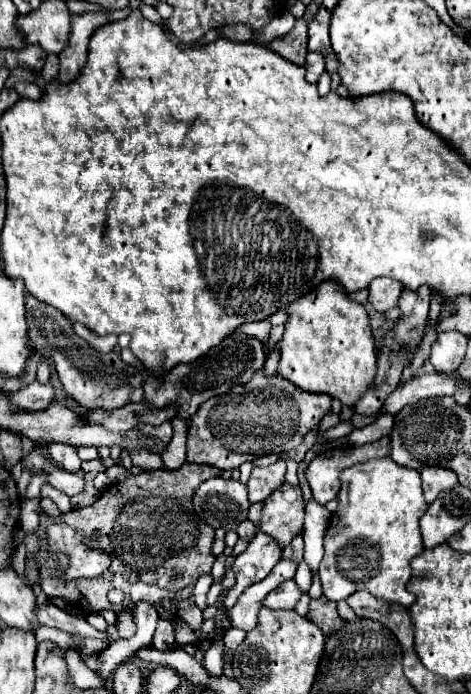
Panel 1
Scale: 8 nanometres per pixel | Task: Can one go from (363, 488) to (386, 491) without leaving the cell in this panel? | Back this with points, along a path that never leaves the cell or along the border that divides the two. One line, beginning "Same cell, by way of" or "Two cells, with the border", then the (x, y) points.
Same cell, by way of (374, 490)

